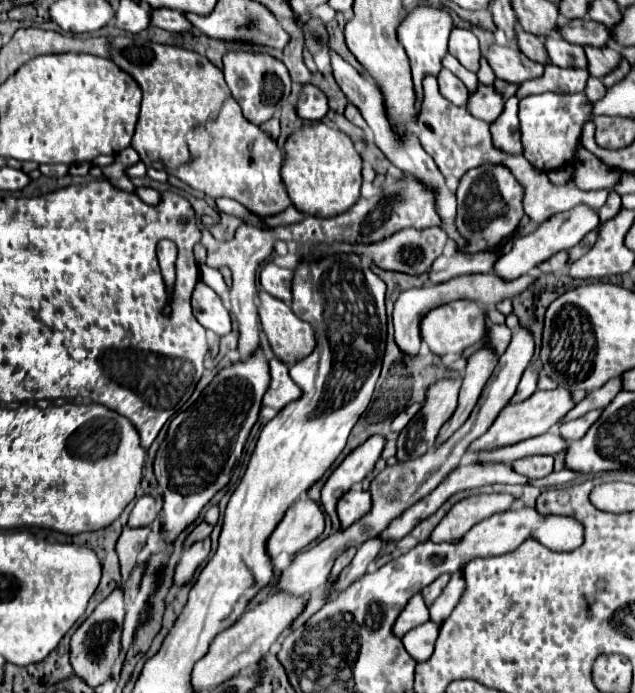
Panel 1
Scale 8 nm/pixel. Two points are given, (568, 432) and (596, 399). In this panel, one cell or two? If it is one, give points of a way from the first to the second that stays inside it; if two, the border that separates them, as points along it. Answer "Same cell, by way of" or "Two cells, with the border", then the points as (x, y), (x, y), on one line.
Two cells, with the border (561, 425), (576, 420), (576, 418), (581, 418), (592, 410), (603, 410)

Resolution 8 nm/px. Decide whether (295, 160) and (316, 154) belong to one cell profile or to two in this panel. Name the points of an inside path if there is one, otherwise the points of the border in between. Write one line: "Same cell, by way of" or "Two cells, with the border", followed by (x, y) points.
Same cell, by way of (298, 157)

